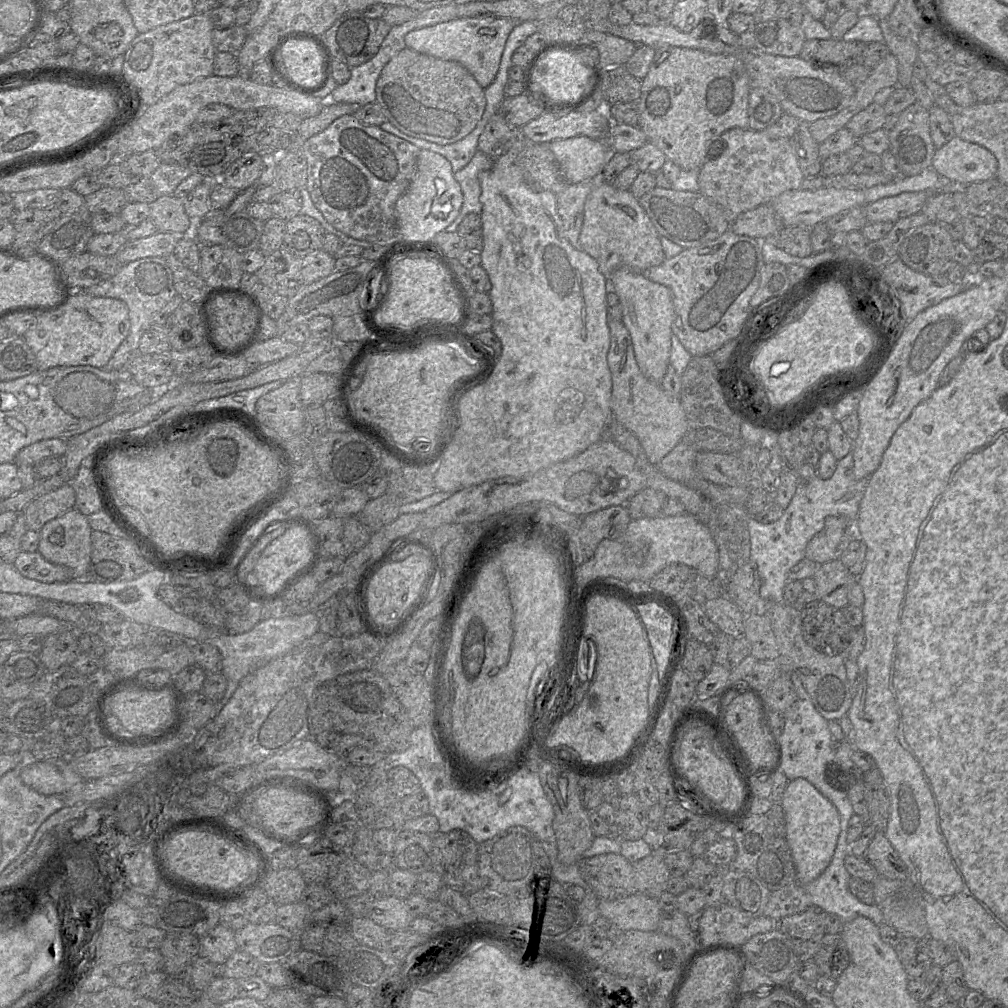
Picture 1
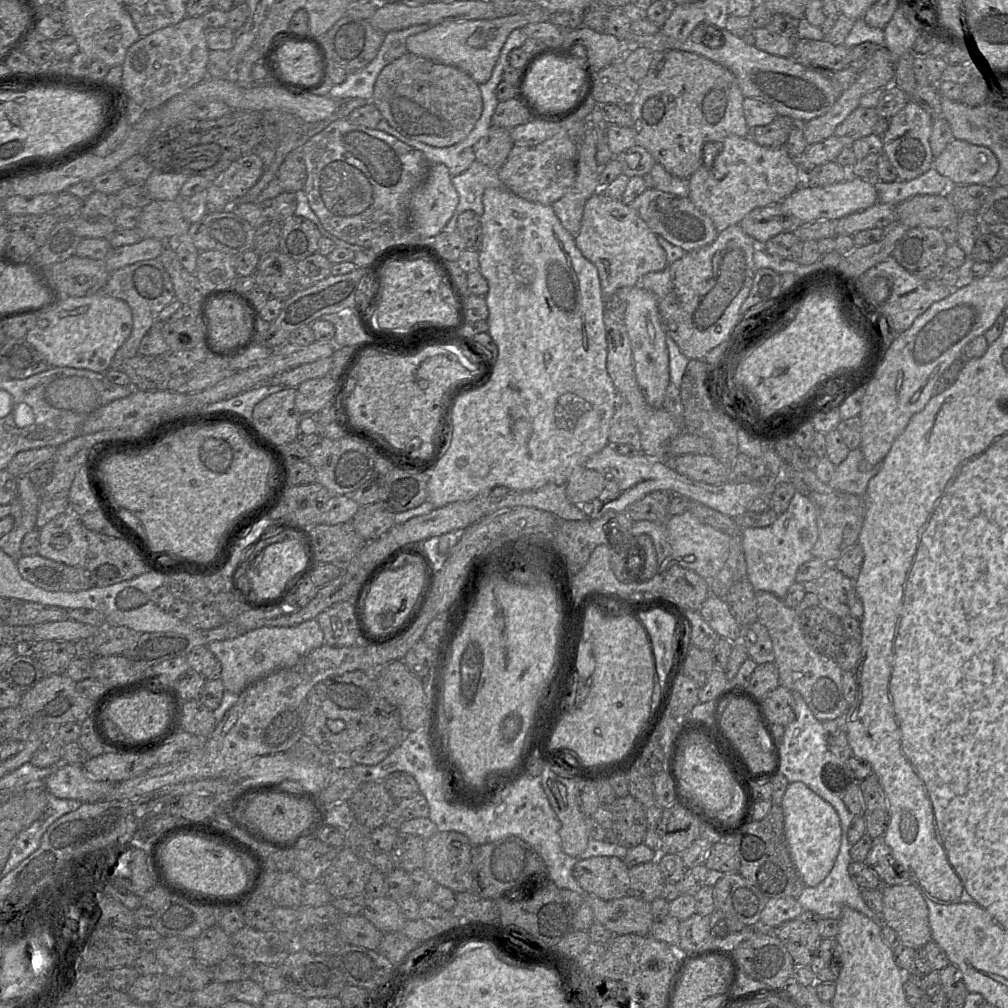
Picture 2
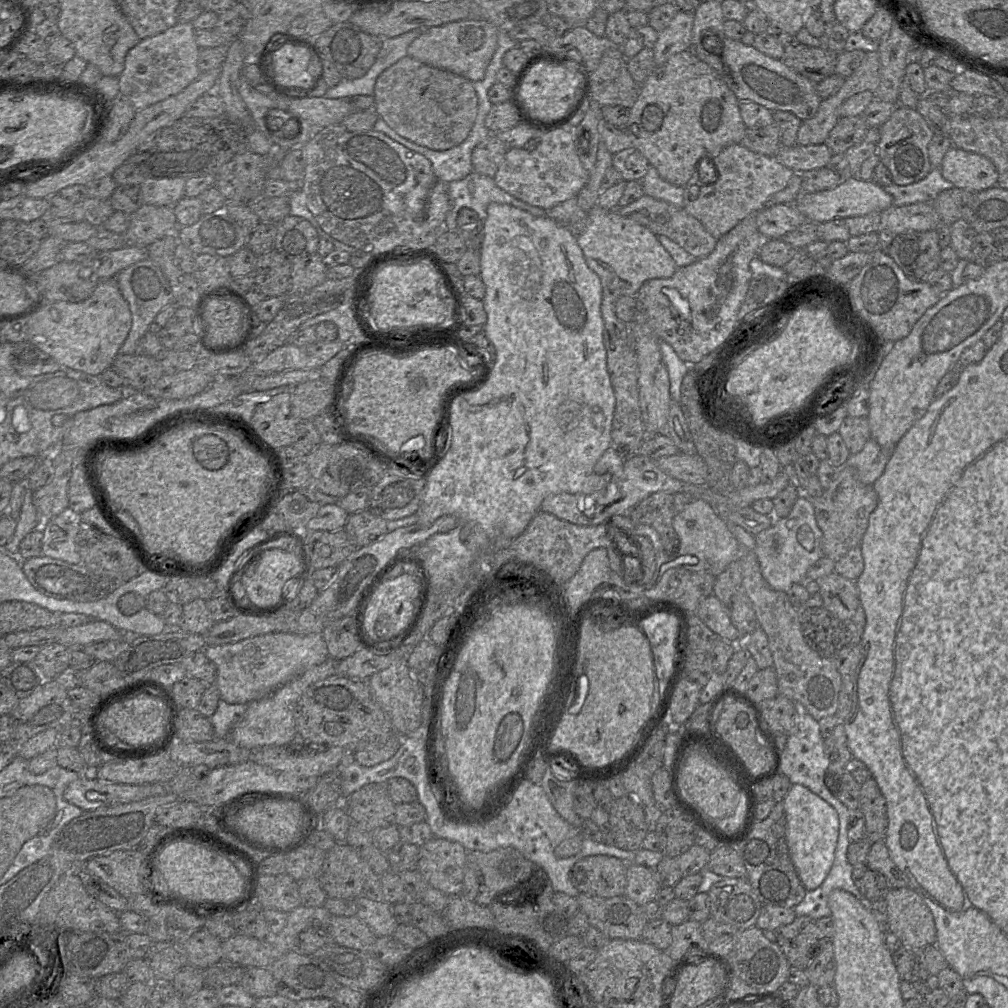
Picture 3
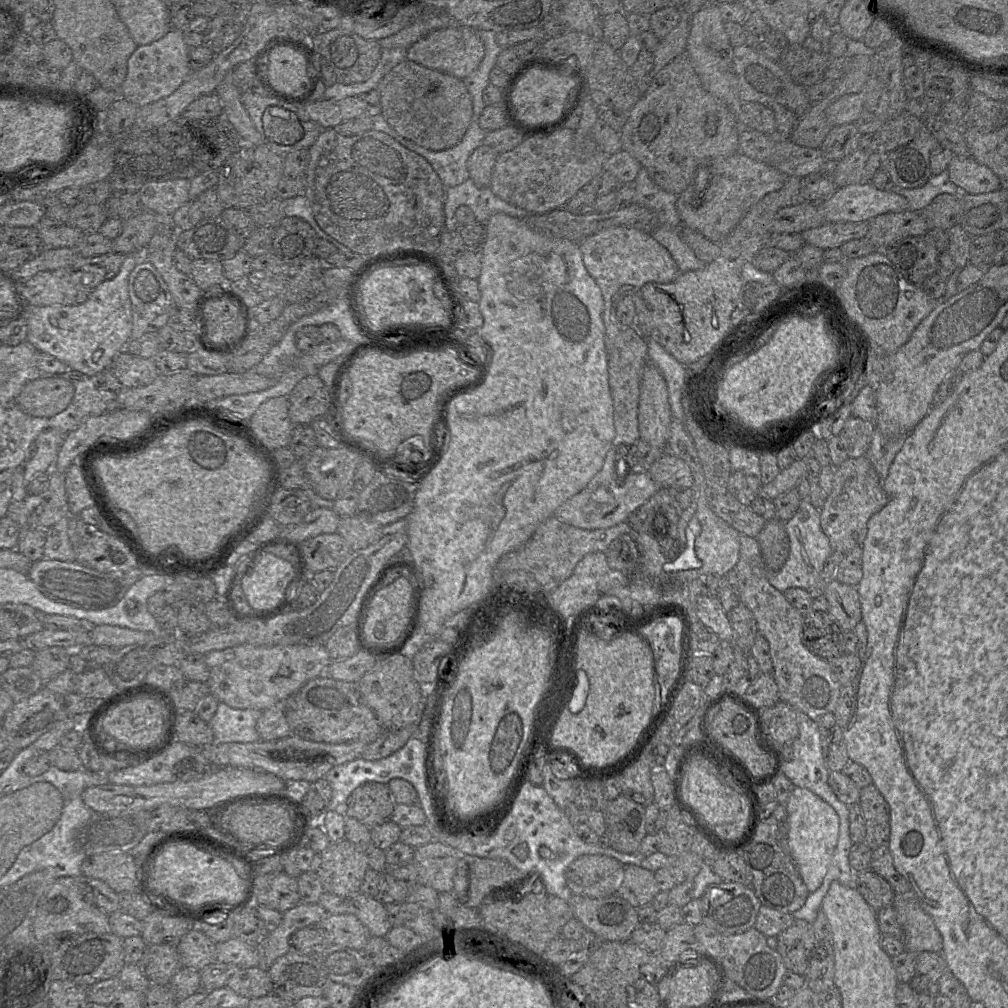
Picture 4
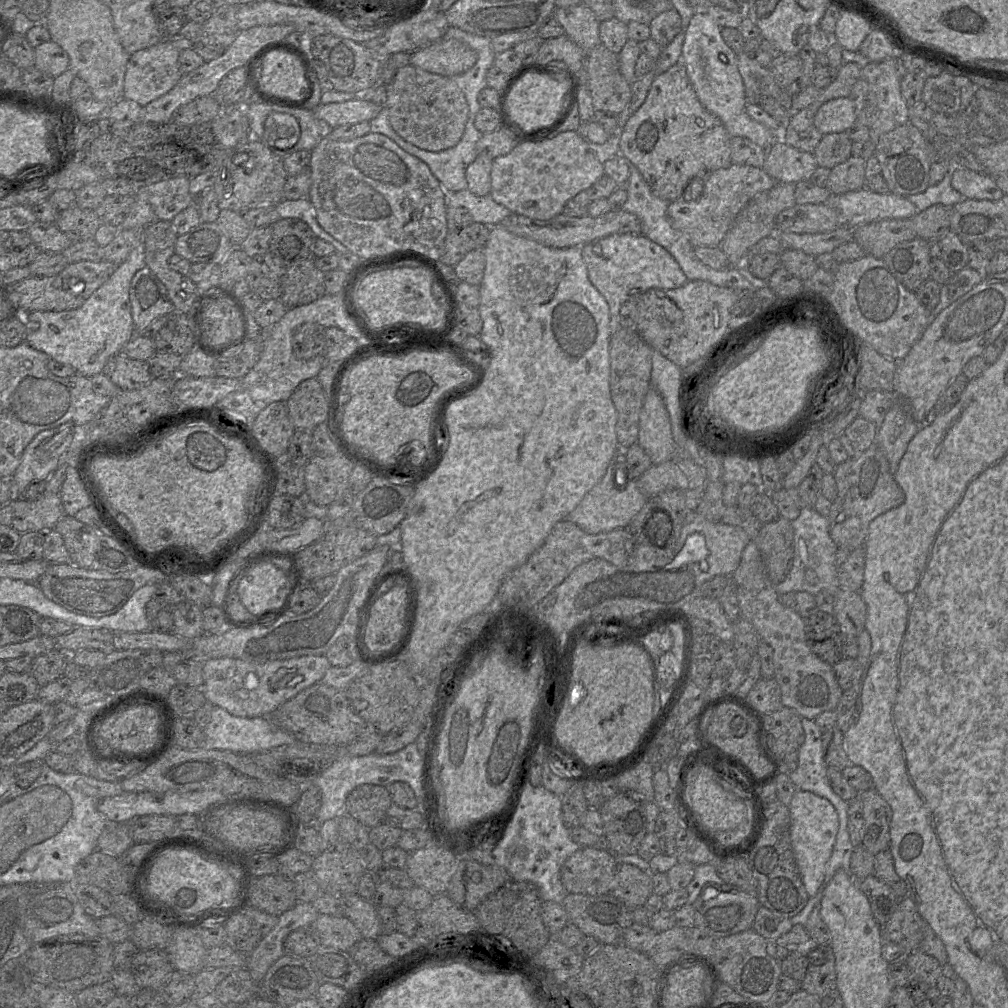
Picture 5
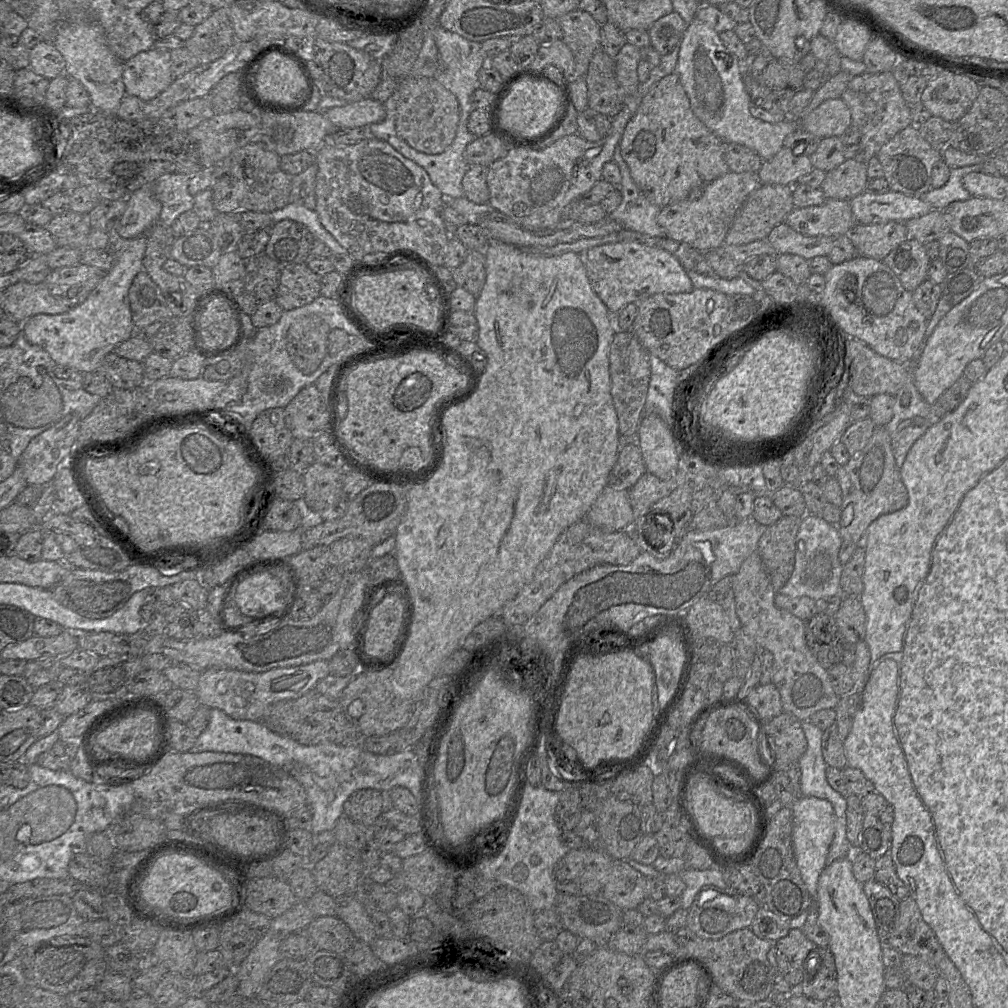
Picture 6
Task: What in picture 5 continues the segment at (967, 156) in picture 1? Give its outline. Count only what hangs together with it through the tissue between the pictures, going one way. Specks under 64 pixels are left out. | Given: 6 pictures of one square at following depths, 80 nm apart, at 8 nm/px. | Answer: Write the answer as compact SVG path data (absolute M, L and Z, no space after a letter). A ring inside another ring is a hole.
M964 166L954 170L951 185L967 199L999 200L1004 195L987 173L979 173Z

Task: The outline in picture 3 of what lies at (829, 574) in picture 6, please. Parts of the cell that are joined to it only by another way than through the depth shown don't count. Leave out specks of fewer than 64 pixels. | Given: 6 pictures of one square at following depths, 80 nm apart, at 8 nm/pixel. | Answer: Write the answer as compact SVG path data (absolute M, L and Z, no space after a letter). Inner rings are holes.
M801 493L785 518L774 519L771 527L755 535L755 554L761 574L770 587L786 592L795 584L805 584L807 571L823 556L822 532L813 505Z

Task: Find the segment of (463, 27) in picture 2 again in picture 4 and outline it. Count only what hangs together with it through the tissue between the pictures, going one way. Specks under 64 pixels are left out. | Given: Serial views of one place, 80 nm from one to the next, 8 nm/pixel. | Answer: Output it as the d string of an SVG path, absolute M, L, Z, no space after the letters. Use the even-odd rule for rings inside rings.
M452 24L429 33L414 43L407 52L407 59L460 79L471 75L479 67L484 56L484 43L478 35L477 29L460 24Z

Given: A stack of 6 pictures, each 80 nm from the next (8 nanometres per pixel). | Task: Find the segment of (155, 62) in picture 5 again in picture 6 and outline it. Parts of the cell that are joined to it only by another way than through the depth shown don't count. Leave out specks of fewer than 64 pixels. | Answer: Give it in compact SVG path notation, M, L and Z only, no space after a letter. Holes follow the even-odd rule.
M151 48L124 62L126 95L137 97L146 103L158 97L174 80L169 50Z

